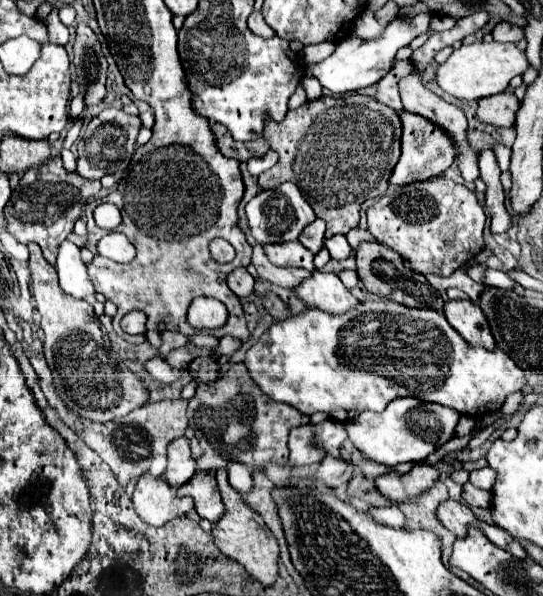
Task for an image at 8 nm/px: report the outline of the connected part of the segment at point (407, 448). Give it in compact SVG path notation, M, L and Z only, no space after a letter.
M416 397L394 399L382 413L366 411L354 421L346 423L348 439L358 447L368 459L388 465L390 469L398 463L416 463L438 451L444 443L456 437L460 413L436 403L426 403Z

